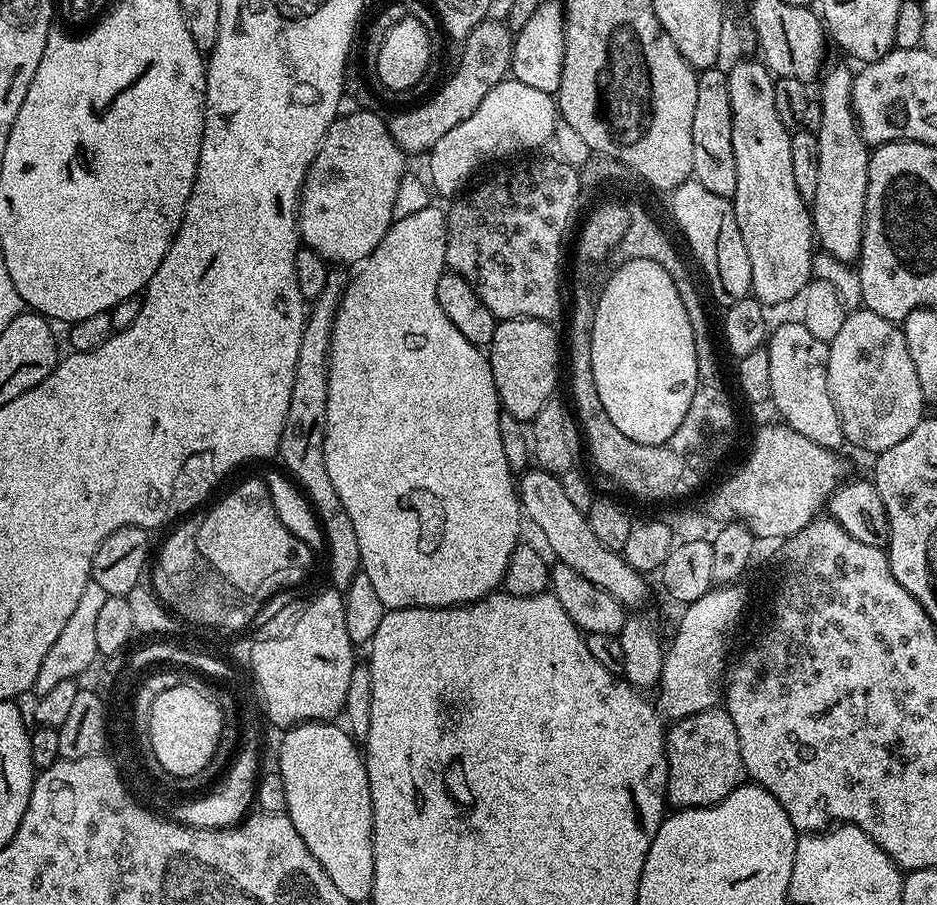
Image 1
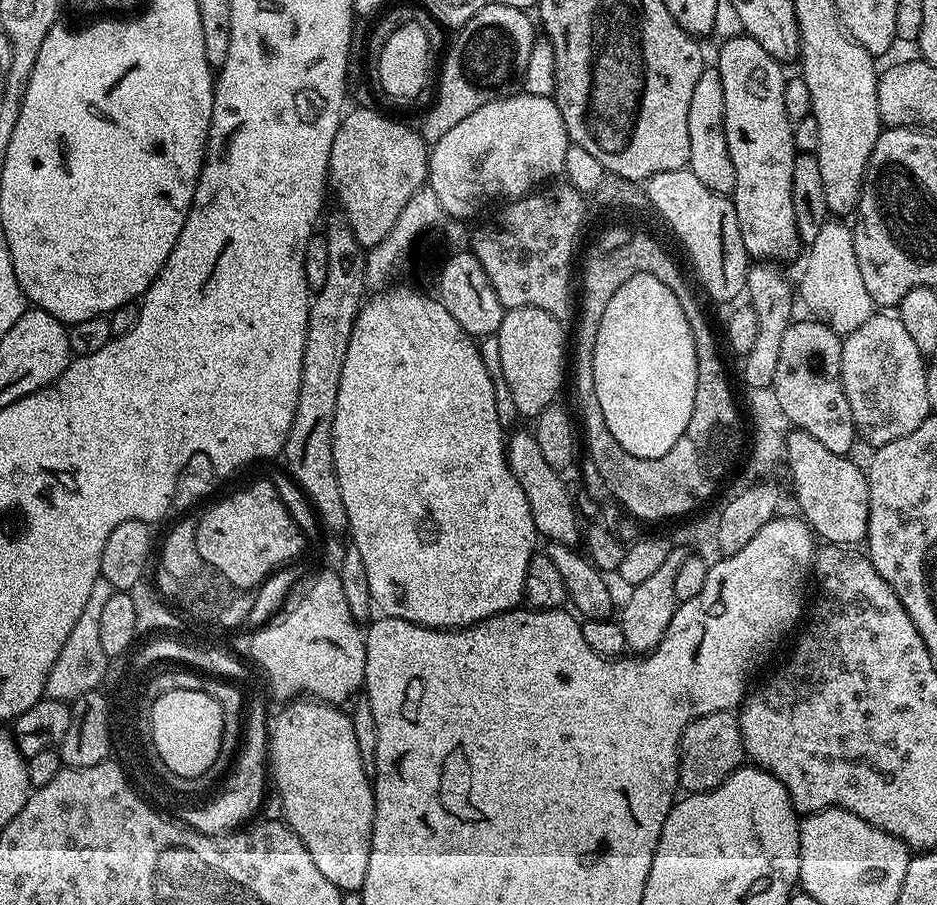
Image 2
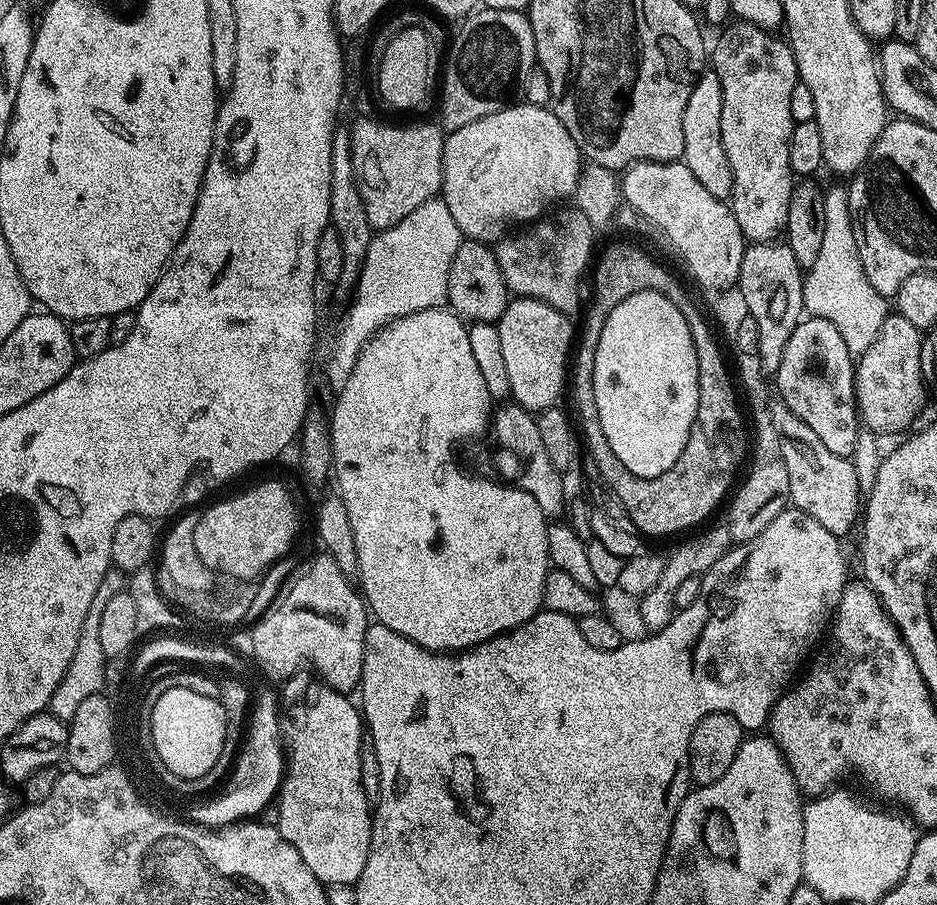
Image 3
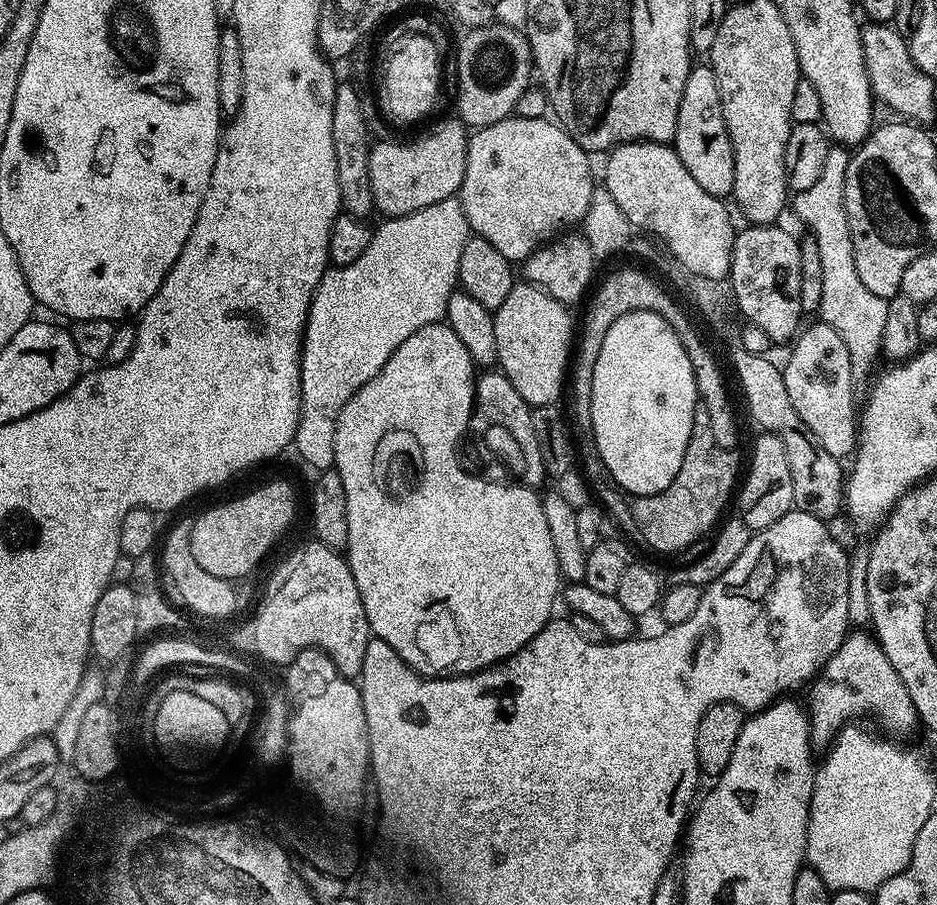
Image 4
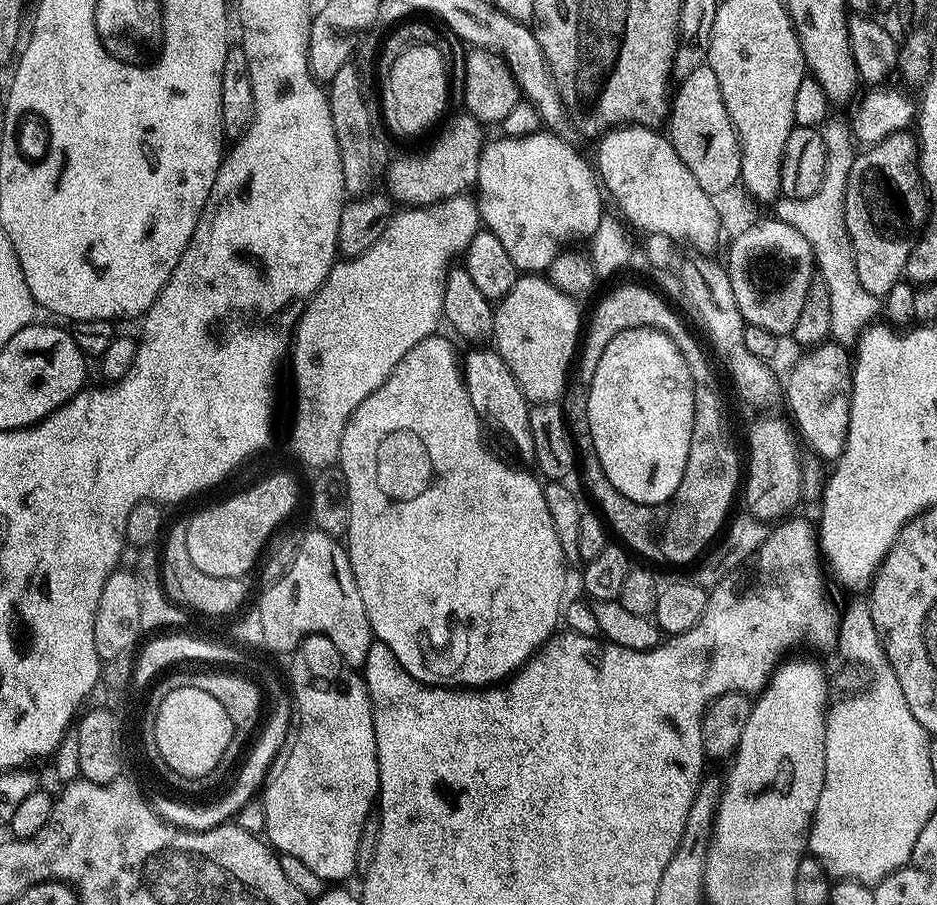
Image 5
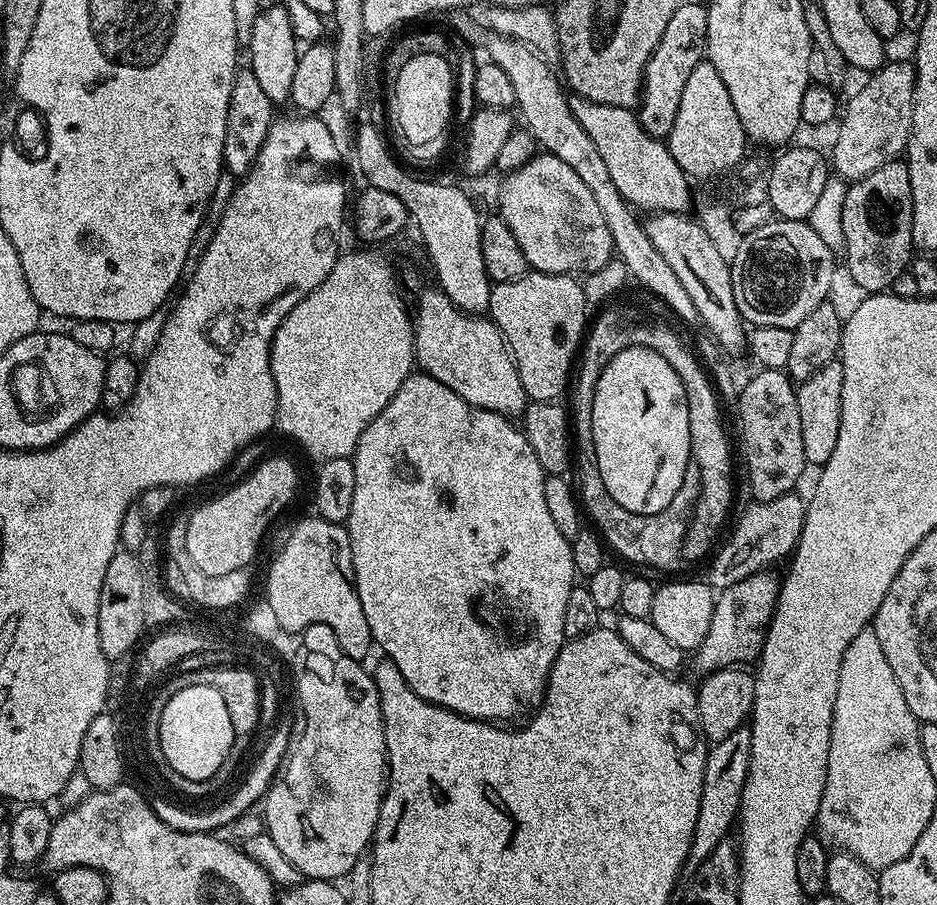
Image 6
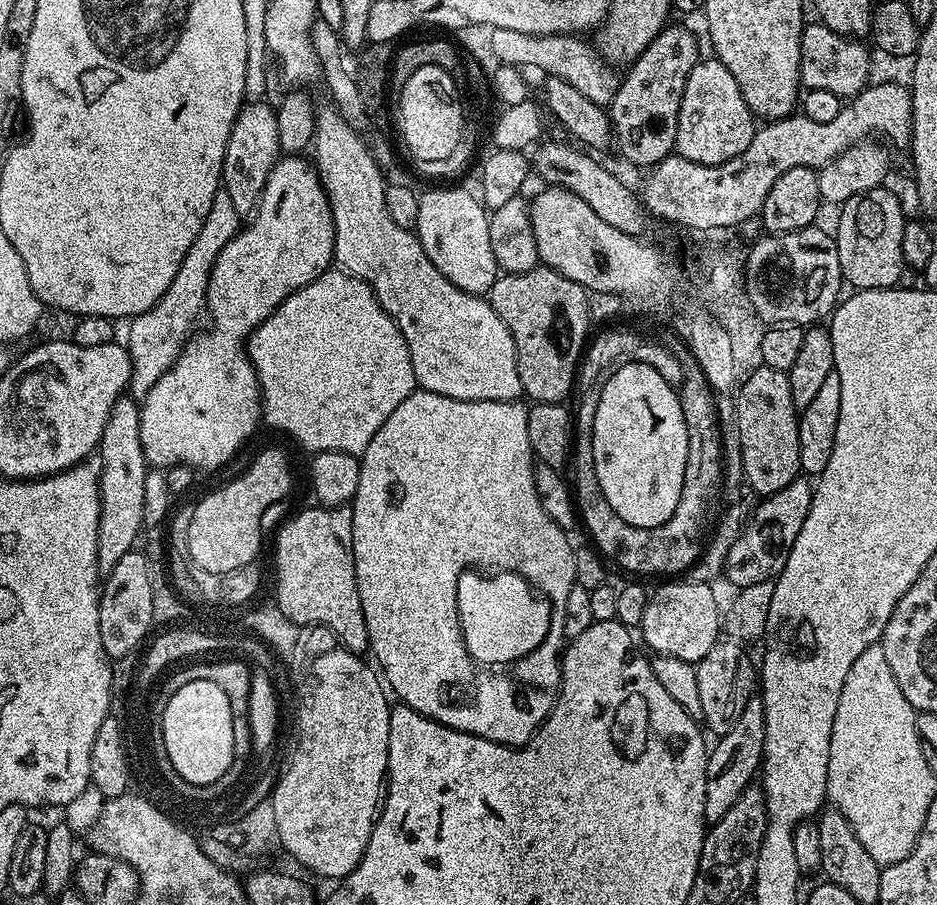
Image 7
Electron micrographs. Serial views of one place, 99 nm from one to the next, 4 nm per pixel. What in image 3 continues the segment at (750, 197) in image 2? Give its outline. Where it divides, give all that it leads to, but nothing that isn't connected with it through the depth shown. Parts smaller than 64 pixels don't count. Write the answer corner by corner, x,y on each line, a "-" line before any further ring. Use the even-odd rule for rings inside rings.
736,20
729,23
723,29
724,32
716,40
716,45
710,48
710,68
718,74
718,82
722,82
722,150
726,150
726,158
730,162
730,170
734,174
734,186
730,197
730,207
738,226
742,230
745,241
754,244
767,244
775,241
783,233
786,226
786,214
790,210
790,194
794,183
794,175
790,166
790,146
793,123
790,118
790,94
798,83
796,71
796,59
792,53
792,47
788,45
787,39
776,37
775,31
759,28
754,24
747,24
744,20

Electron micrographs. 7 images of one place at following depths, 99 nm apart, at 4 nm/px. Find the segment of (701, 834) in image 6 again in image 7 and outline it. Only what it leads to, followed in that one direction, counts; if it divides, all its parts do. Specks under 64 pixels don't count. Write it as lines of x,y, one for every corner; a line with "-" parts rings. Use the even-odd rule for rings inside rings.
754,694
746,702
738,722
730,726
725,736
719,737
711,745
706,766
706,806
704,819
714,822
738,802
738,794
746,790
748,785
757,779
764,762
764,743
766,742
766,710
764,699
759,694

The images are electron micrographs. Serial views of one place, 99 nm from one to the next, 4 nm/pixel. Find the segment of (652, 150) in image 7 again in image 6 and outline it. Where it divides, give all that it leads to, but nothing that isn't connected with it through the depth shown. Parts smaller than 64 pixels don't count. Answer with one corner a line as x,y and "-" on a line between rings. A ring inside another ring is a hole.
682,2
670,14
670,22
666,22
666,34
662,38
650,62
644,71
644,86
638,115
640,125
646,134
657,138
666,138
670,130
674,130
674,117
678,114
678,106
682,102
682,90
694,70
694,66
705,63
708,46
708,9
703,3
688,4

